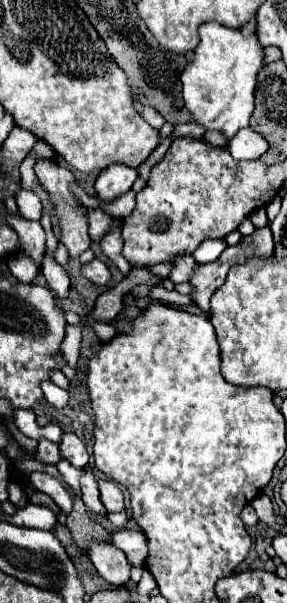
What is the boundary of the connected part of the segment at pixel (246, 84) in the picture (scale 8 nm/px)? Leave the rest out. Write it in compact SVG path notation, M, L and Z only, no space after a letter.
M203 23L199 27L201 41L197 49L193 51L193 59L187 63L187 67L181 73L181 83L183 83L183 101L187 109L193 113L195 121L201 123L207 131L217 129L223 131L229 139L241 129L249 125L251 113L253 113L253 103L255 103L255 85L257 85L257 73L263 69L265 63L265 53L263 47L259 45L257 33L245 37L241 29L231 29L219 23Z

